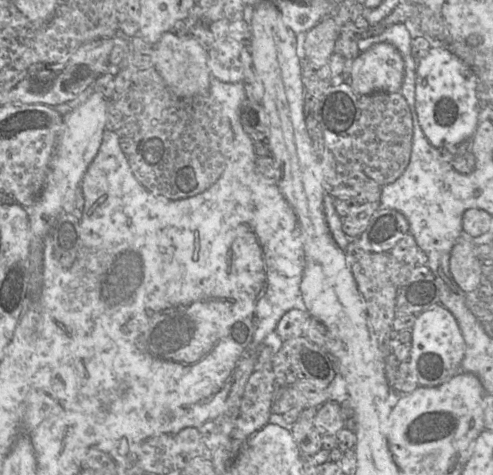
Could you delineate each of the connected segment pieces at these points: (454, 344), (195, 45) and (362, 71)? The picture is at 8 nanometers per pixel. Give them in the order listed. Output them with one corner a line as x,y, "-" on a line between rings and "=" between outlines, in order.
440,303
417,315
411,329
412,347
409,362
421,387
446,383
462,370
465,341
453,314
=
166,32
154,45
152,65
176,96
193,97
205,95
210,90
211,73
207,59
208,48
190,35
178,37
171,32
=
378,43
350,61
348,82
358,95
375,92
399,92
404,76
404,63
390,43

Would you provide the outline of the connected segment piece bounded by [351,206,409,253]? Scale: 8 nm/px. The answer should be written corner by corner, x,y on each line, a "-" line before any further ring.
380,206
372,215
365,231
356,239
351,240
357,240
359,246
365,250
376,253
388,253
408,233
409,222
401,212

